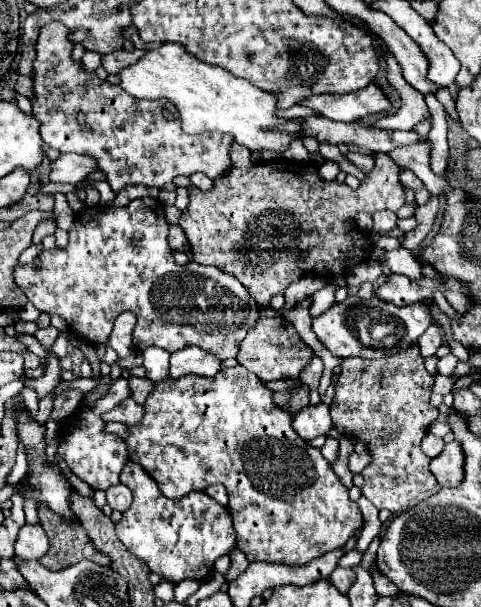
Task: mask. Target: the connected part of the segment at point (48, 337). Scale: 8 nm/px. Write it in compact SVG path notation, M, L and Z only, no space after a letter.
M48 326L48 328L36 332L36 338L38 338L38 342L42 344L42 348L48 352L48 356L56 356L56 354L52 352L52 346L54 346L58 334L60 334L60 332L58 332L54 326Z

